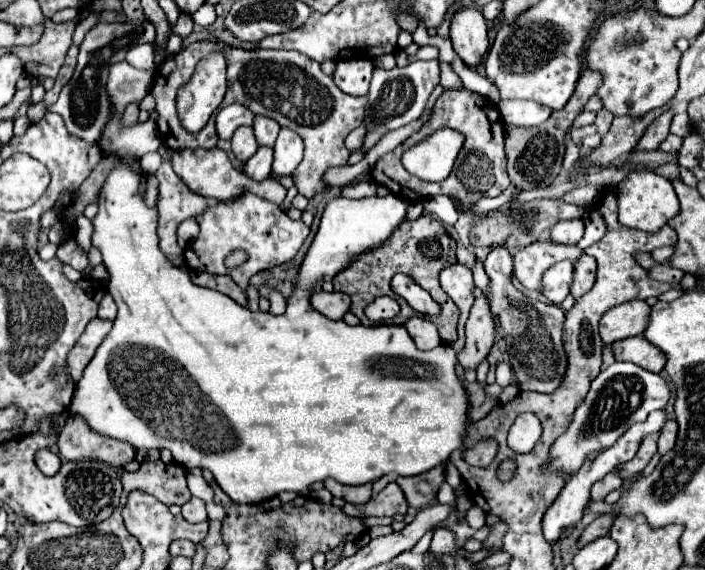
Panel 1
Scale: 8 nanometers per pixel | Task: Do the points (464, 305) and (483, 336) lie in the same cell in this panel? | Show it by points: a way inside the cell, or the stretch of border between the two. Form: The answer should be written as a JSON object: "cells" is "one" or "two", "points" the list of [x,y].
{"cells":"two","points":[[469,316],[474,302],[472,289],[476,287]]}

